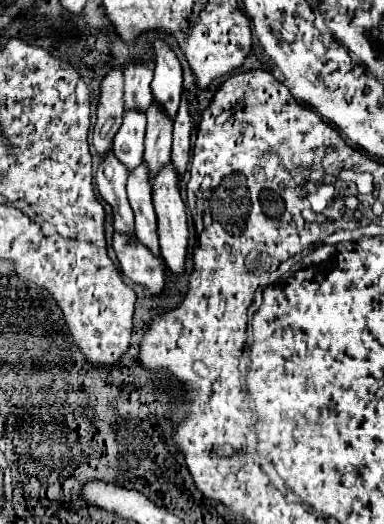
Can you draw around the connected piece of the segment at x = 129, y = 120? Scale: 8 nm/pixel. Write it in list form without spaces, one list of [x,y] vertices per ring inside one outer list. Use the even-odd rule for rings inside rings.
[[[125,109],[123,123],[115,135],[113,147],[115,155],[127,165],[129,171],[143,161],[145,125],[145,113],[139,113],[139,109]]]

